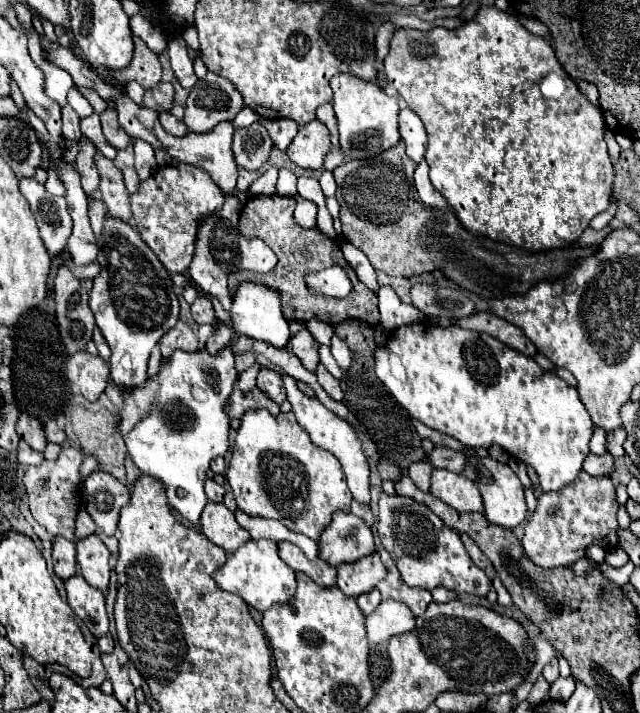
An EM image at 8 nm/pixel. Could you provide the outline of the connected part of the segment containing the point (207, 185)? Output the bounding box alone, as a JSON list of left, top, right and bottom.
[131,163,223,273]

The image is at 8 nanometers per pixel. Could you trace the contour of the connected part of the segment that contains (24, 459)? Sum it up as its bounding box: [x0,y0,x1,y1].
[17,441,43,465]

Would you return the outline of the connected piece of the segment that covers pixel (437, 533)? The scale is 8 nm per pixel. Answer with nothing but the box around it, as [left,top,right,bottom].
[379,495,491,597]

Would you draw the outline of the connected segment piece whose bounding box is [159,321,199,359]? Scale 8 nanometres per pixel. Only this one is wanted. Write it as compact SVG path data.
M177 321L177 325L175 325L171 331L167 331L167 333L161 337L161 341L159 341L159 347L161 347L165 359L167 359L175 349L197 351L197 345L199 345L199 341L197 341L195 331L193 331L187 323L183 323L183 321Z

